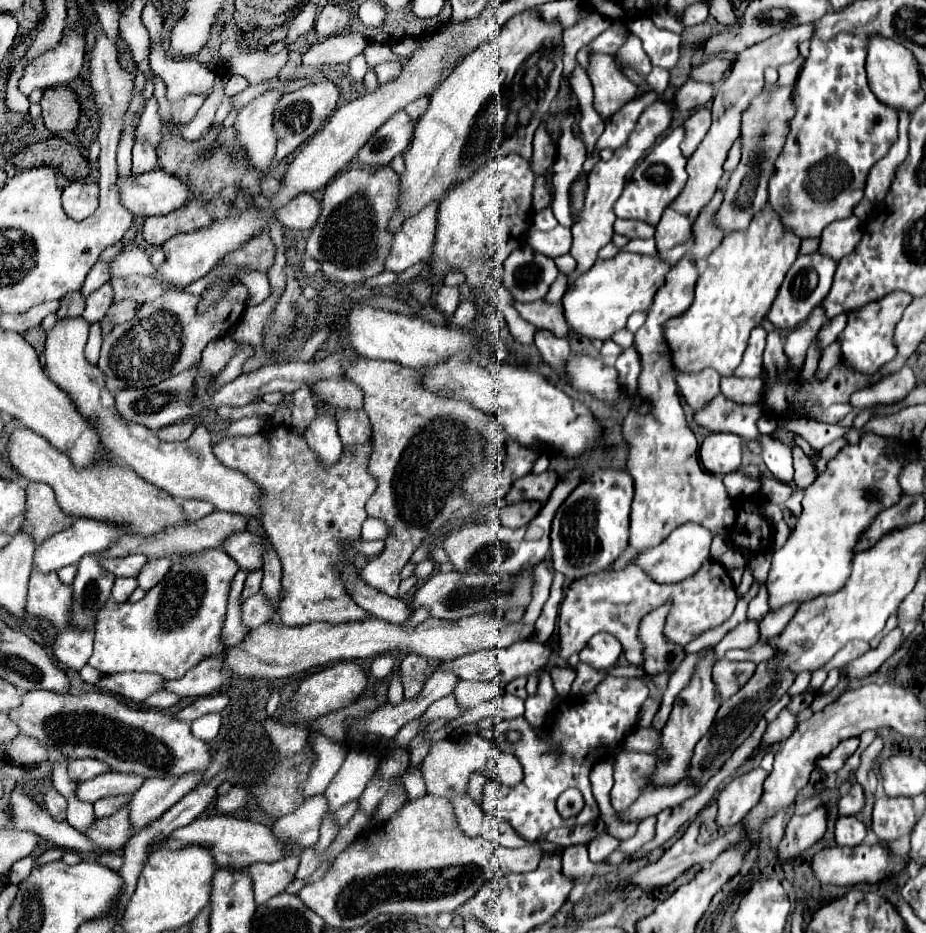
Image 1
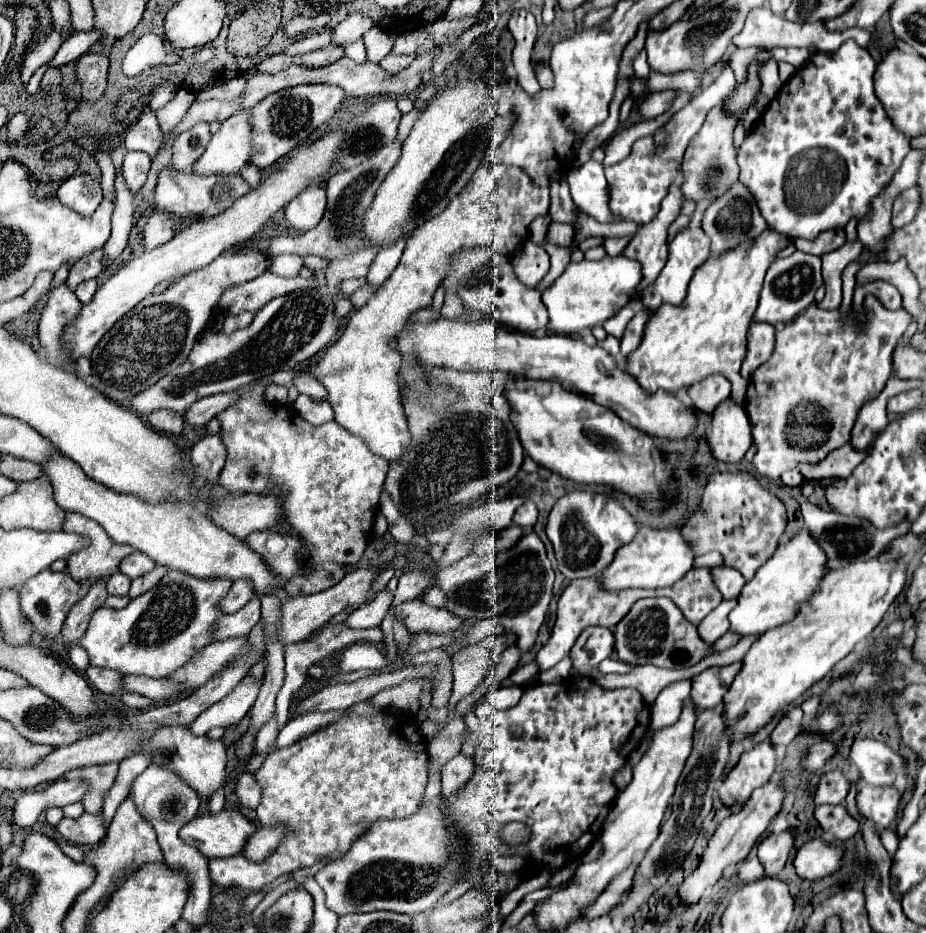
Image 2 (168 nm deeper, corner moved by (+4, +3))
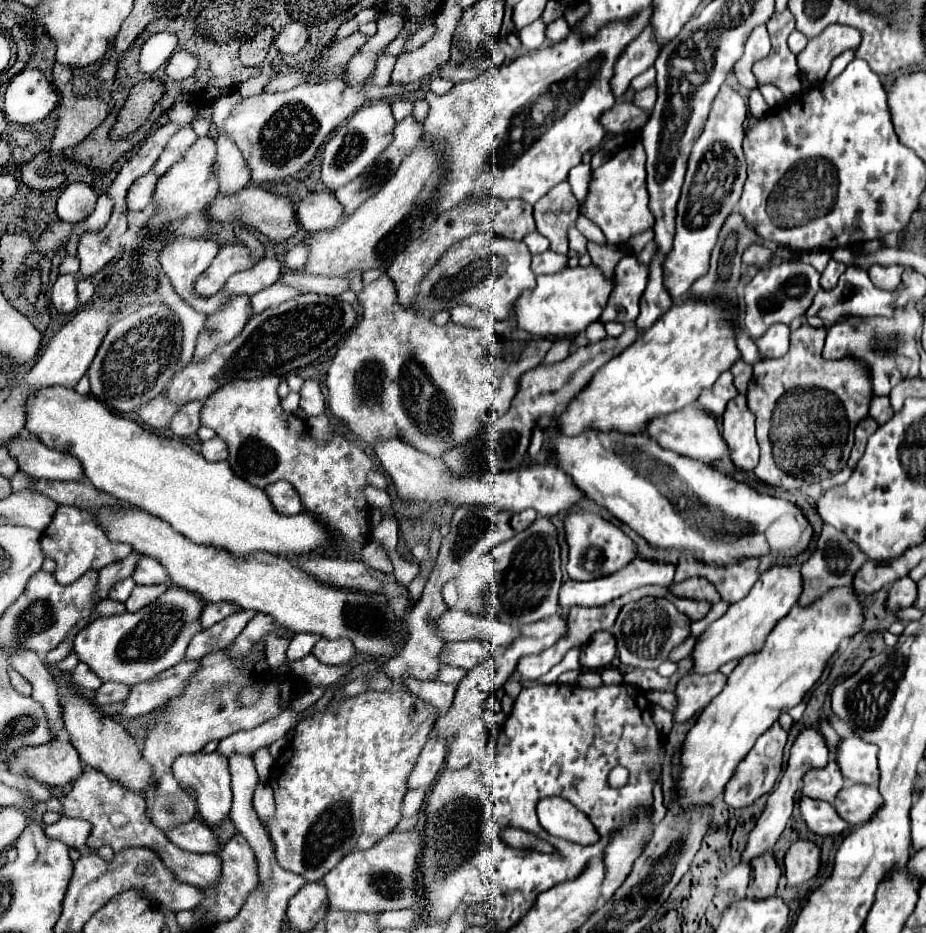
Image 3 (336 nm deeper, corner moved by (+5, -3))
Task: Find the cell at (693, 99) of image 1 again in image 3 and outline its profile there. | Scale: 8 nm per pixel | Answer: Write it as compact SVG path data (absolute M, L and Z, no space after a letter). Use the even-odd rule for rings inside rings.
M621 102L621 104L611 106L611 110L607 110L607 114L603 114L601 122L607 132L619 134L619 132L635 132L635 130L643 128L647 118L649 118L649 112L637 108L629 102Z

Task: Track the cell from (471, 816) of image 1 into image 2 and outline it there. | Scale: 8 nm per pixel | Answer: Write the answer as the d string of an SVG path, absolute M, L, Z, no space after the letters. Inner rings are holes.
M462 754L454 756L444 768L442 768L442 798L446 802L452 800L452 796L456 792L460 792L458 788L462 788L464 784L468 784L468 780L472 778L474 772L474 762L472 758L466 758Z

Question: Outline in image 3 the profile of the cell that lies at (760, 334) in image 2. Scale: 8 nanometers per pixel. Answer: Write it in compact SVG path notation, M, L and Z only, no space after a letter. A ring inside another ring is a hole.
M775 324L767 330L767 334L763 338L757 340L759 352L763 358L779 358L783 354L787 354L789 350L789 326L783 324Z

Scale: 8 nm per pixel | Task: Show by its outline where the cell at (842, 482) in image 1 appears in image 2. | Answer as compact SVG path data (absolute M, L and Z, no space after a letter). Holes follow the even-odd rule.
M800 530L796 536L792 536L786 544L778 546L774 556L766 560L764 566L758 568L756 576L742 588L738 596L738 606L730 612L730 628L746 634L764 634L770 628L776 628L792 616L796 616L796 608L820 588L820 580L826 576L826 552L822 552L818 540L806 532Z

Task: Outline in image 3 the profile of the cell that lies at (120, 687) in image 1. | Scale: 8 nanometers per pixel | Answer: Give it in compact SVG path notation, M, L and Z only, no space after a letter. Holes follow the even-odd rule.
M79 662L75 666L75 670L71 670L71 682L75 688L85 688L85 690L91 690L95 692L103 682L89 670L89 666L85 666L83 662Z

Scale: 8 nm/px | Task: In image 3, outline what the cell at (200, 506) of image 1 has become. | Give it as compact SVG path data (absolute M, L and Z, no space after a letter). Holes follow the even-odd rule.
M215 436L215 438L211 438L211 440L207 440L207 442L201 444L201 454L207 460L215 462L215 460L227 460L229 450L227 450L227 444L219 436Z

